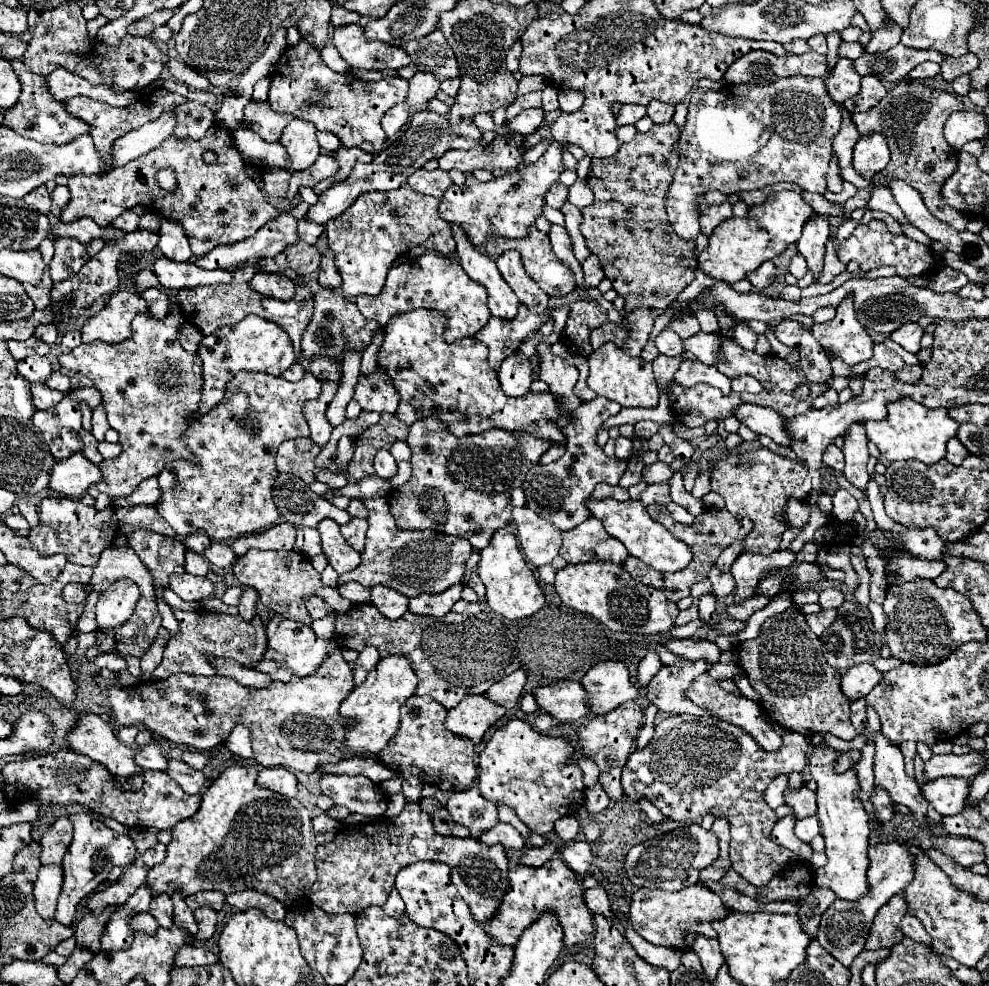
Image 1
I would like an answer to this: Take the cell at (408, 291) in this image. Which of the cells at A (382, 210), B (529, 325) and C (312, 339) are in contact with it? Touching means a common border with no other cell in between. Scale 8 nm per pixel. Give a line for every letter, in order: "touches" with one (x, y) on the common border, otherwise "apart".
A: touches (381, 288)
B: touches (482, 327)
C: touches (365, 317)

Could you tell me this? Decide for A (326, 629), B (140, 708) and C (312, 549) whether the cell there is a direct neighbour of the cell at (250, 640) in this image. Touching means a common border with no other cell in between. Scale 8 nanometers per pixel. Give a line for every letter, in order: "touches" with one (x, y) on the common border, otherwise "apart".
A: apart
B: touches (187, 673)
C: apart

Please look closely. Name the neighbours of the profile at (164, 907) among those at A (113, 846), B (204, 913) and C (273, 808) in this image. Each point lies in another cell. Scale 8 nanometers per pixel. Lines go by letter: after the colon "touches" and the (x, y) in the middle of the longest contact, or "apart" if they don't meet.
A: apart
B: apart
C: touches (162, 893)

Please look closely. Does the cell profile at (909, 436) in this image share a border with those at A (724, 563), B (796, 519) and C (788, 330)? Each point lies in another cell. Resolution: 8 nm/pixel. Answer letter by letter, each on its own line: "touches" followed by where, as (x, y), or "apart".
A: apart
B: apart
C: apart

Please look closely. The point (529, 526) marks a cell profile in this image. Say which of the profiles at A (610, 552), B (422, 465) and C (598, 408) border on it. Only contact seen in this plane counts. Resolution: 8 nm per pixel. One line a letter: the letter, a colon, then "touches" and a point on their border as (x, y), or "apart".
A: touches (561, 542)
B: touches (514, 521)
C: touches (544, 518)

